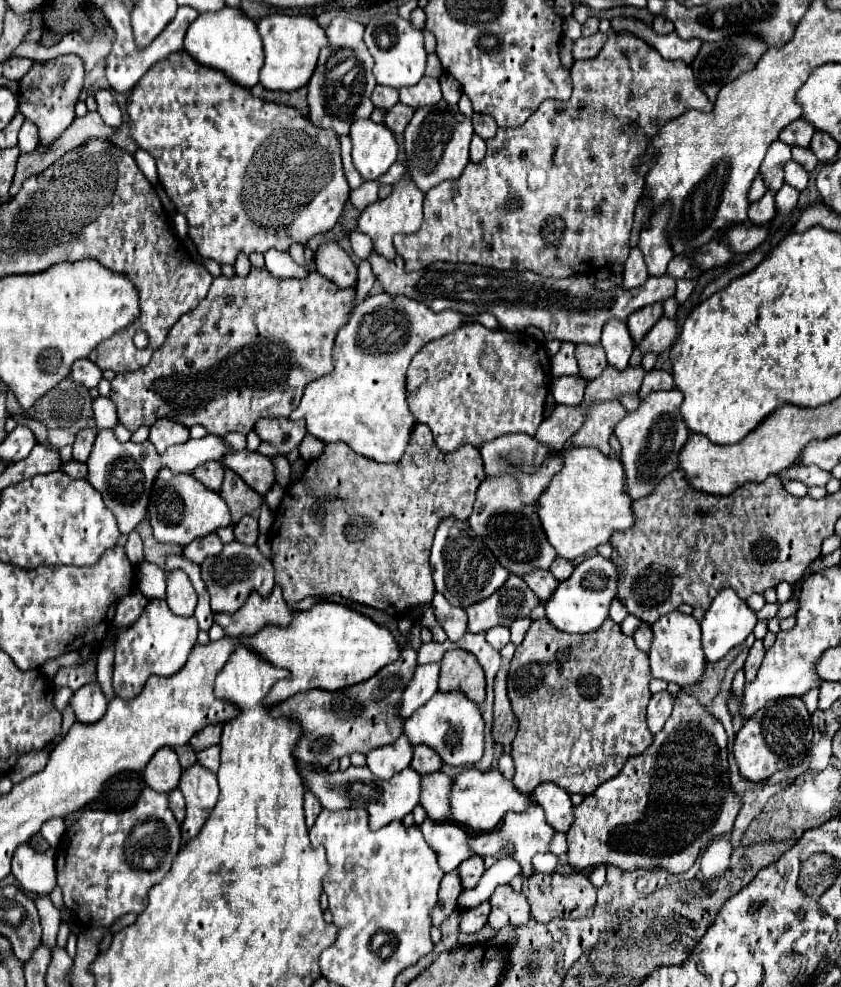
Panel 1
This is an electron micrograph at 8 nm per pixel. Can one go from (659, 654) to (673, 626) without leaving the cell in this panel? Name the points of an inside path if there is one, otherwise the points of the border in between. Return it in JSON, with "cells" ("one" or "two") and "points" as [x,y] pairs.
{"cells":"one","points":[[667,641]]}

